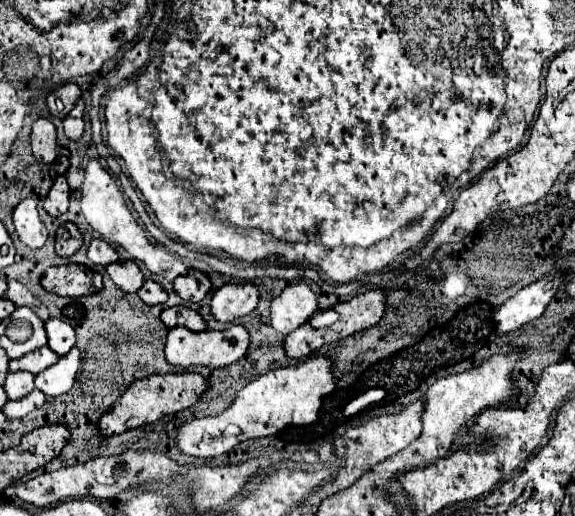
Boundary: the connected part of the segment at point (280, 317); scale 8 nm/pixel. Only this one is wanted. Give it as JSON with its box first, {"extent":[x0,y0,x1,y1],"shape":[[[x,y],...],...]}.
{"extent":[271,281,317,335],"shape":[[[299,281],[283,289],[283,293],[271,301],[271,325],[275,331],[289,335],[289,331],[307,323],[317,311],[317,295],[305,281]]]}

